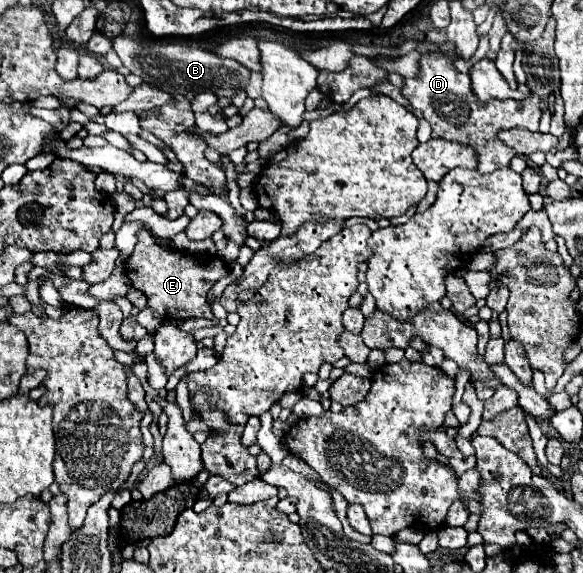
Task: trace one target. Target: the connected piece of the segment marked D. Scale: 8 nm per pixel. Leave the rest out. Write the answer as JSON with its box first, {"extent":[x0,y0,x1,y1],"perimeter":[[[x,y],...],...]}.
{"extent":[401,56,539,174],"perimeter":[[[423,56],[419,58],[419,72],[413,78],[403,80],[401,94],[411,102],[413,110],[419,110],[421,116],[431,124],[431,138],[443,138],[451,142],[461,142],[473,146],[479,158],[477,170],[483,174],[495,172],[499,168],[509,166],[515,150],[509,150],[499,138],[497,132],[505,128],[527,128],[539,130],[539,98],[529,94],[523,100],[495,100],[495,102],[479,102],[471,90],[469,74],[461,74],[449,58]]]}

